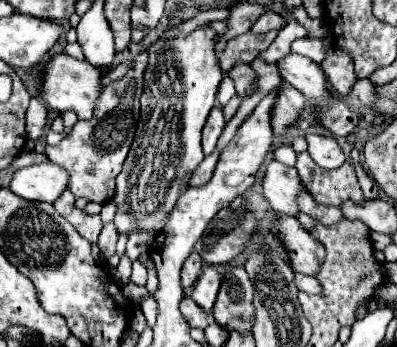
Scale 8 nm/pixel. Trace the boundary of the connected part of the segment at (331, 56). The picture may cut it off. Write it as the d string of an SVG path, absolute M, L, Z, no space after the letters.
M328 49L328 55L320 67L340 95L348 95L352 91L356 77L352 77L352 65L348 65L348 57L344 57L340 49Z

